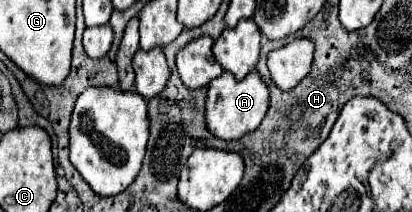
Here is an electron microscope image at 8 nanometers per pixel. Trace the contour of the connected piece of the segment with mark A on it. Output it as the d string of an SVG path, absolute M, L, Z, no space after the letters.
M225 71L223 75L209 83L205 119L209 131L219 139L239 139L245 133L251 133L261 125L267 109L269 109L269 89L257 71L251 71L243 81L233 79L233 75Z

